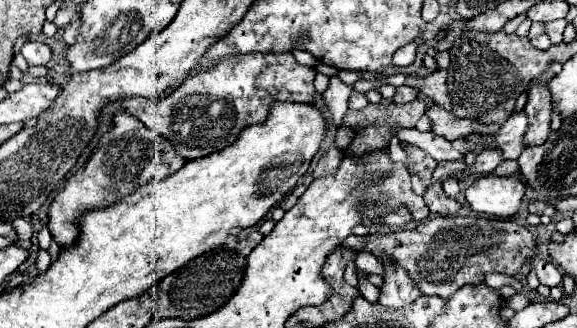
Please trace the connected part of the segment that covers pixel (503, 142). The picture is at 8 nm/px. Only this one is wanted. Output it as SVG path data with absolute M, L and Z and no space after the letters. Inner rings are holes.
M523 110L519 112L513 112L509 116L509 120L495 132L495 134L489 134L489 136L483 136L483 142L479 144L471 144L471 142L465 142L465 154L473 152L473 150L487 150L487 148L495 148L495 150L501 150L501 156L503 160L517 160L519 154L523 152L523 134L527 130L527 114Z

